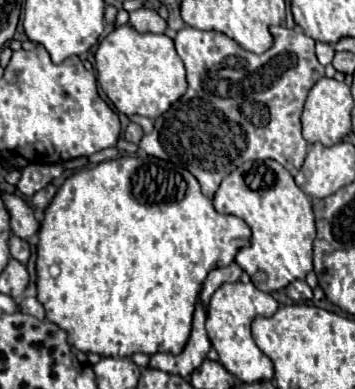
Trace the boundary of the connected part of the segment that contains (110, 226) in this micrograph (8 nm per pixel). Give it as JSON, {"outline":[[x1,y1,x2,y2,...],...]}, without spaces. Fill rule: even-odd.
{"outline":[[135,154,135,156,121,156,117,160,105,160,99,162,93,168,79,170,73,176,69,176,59,192,55,194,55,200,45,210,43,222,39,226,39,244,37,244,37,300,43,304,47,320,63,328,71,340,71,346,75,346,81,352,93,352,99,356,133,356,135,352,143,354,157,354,157,352,171,352,179,354,183,350,183,344,187,344,191,334,191,318,195,310,195,302,199,298,199,290,203,280,213,268,227,266,235,260,235,254,239,248,249,246,251,230,249,226,231,214,219,214,211,200,201,194,197,178,171,162,147,156,147,154]]}

